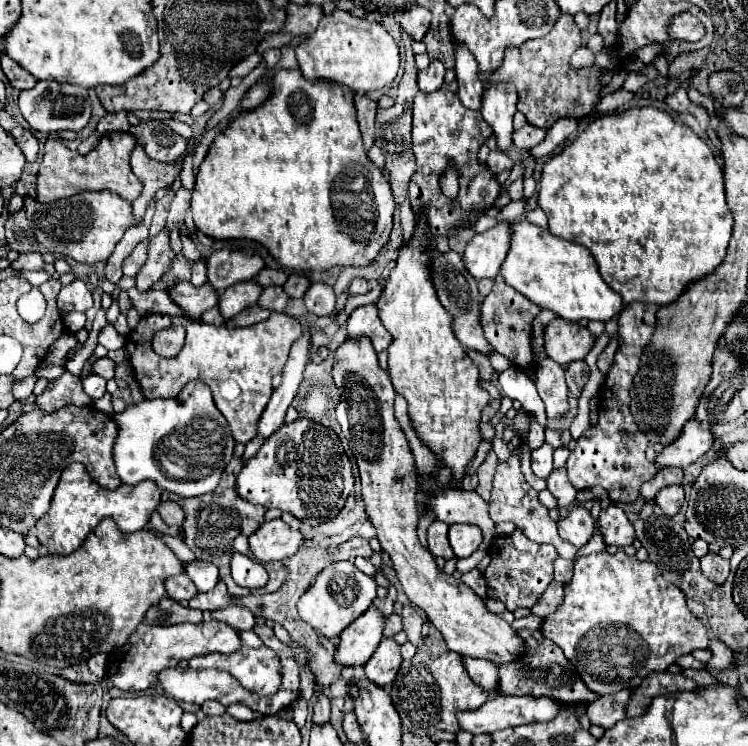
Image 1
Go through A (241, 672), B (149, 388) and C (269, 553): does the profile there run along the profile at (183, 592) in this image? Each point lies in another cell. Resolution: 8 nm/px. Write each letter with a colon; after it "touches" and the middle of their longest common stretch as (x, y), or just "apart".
A: apart
B: apart
C: apart

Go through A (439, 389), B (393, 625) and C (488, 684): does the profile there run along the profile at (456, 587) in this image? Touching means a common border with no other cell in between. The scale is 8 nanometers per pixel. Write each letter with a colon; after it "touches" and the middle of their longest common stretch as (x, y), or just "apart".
A: touches (391, 381)
B: apart
C: touches (480, 657)

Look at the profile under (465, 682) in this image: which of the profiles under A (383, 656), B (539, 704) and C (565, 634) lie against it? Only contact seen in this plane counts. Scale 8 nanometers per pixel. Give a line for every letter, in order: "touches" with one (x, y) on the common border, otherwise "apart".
A: touches (397, 674)
B: touches (467, 709)
C: apart

